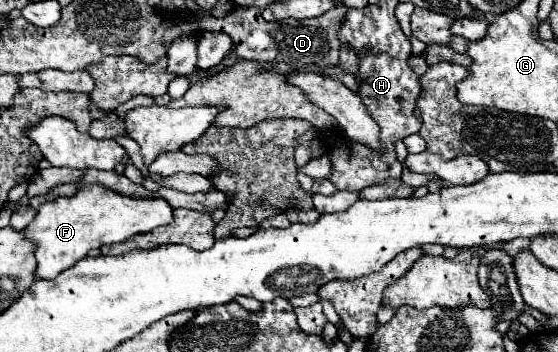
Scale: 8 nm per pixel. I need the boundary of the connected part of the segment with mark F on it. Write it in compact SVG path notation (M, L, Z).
M79 185L77 195L59 197L43 203L37 217L23 231L31 241L37 243L37 279L55 279L61 271L73 267L77 261L87 257L91 249L101 245L121 243L137 233L149 233L155 227L169 225L173 221L173 209L165 199L159 197L125 197L117 191L93 185Z

